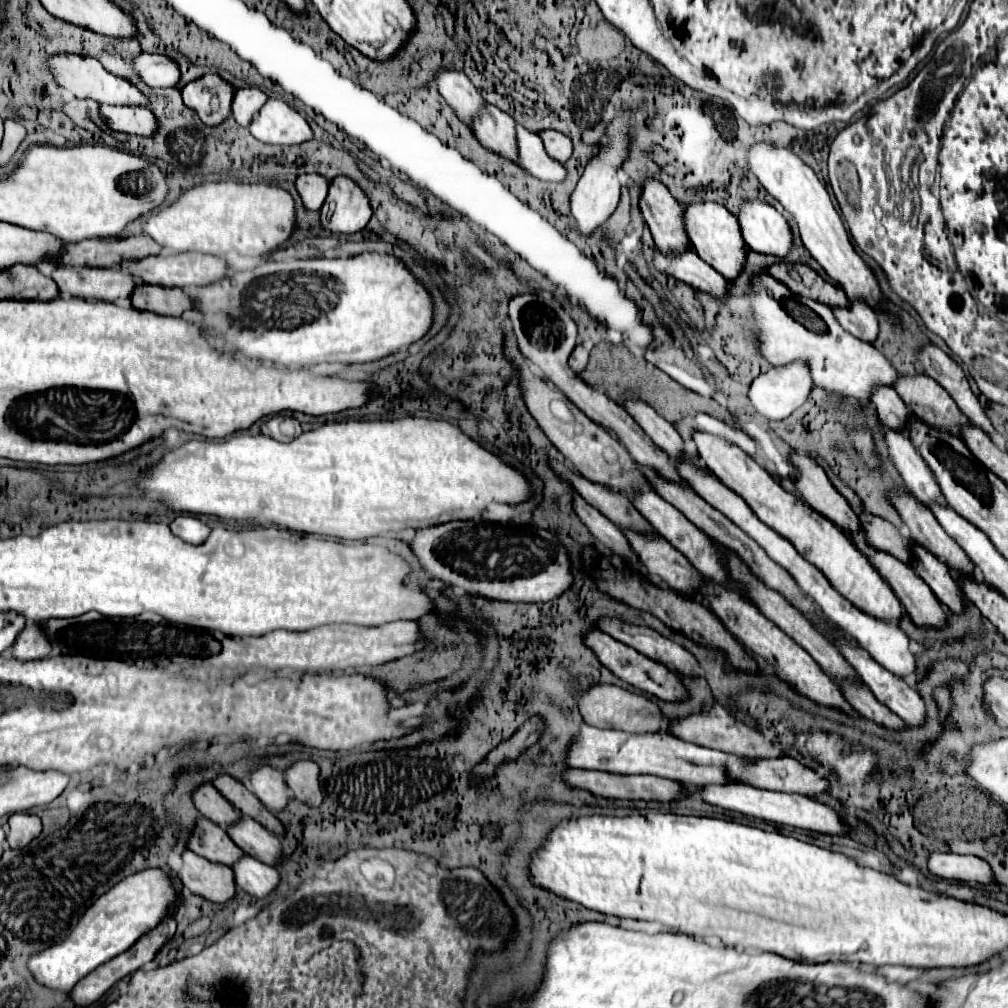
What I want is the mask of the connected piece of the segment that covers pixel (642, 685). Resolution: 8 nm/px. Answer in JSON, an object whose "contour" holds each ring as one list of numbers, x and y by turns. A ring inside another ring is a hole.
{"contour":[[588,629,584,633,584,645,598,657,598,661,610,669,616,677,620,677,622,681,630,683,632,687,640,689,640,691,646,691,658,699,664,699,664,701,682,701,684,699,684,687,680,685,678,677,674,677,662,663,638,653,636,649,616,641,614,637,610,637,608,633,600,631,600,629]]}

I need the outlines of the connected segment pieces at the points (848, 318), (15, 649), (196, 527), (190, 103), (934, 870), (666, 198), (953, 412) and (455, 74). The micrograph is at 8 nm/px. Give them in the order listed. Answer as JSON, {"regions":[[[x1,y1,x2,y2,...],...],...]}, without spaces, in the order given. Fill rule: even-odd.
{"regions":[[[850,299,848,307,834,305,832,313,836,321,854,337,872,343,878,335,878,317,874,309,862,299]],[[24,625,24,629,18,633,14,645,10,647,10,657,18,661,36,661,36,659,46,659,50,653,52,645,40,637,40,629,36,625]],[[178,515,170,523,170,531,186,543,202,543,210,533,210,529,192,515]],[[204,75,182,89,184,105,194,109,206,125,218,125,228,113,234,89,218,75]],[[932,853,928,857,928,871,940,879,962,883,990,883,990,865,972,855,956,853]],[[656,179,640,183,640,211,646,219,656,247,660,251,682,251,688,247,688,237,680,229,680,203]],[[900,375,892,387,918,417,928,421,928,425,940,425,958,435,960,427,968,423,952,397,928,375]],[[442,67,438,73,434,73,434,85,436,91,446,99,446,103,450,103,450,107,466,125,476,115,476,109,480,109,480,105,484,103,476,87,460,69]]]}

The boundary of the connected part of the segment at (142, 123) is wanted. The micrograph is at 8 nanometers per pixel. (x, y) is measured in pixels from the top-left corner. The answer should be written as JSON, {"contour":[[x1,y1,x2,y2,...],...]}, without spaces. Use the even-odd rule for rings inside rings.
{"contour":[[100,105,100,119,112,129,128,135,152,135,156,119,142,105]]}

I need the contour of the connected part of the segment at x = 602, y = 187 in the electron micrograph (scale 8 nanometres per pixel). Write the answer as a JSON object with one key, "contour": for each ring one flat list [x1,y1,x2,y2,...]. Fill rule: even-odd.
{"contour":[[624,113,622,117,614,119,614,123,608,127,604,147,594,147,596,157,586,165,584,175,580,177,572,197,570,197,570,211,576,221,576,229,582,237,590,237,596,229,600,229,610,215,616,211,618,199,620,199,620,183,618,183,618,167,624,161,628,153,628,127,630,127,630,113]]}

